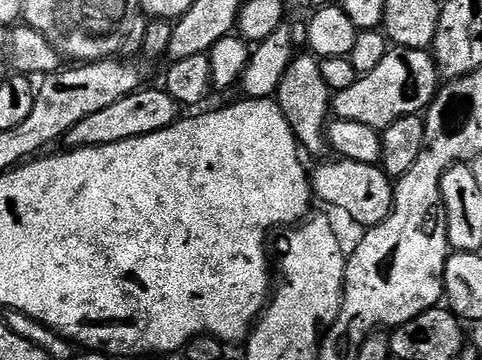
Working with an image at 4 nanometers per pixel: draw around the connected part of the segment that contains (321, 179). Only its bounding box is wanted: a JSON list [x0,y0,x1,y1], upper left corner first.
[310,158,393,230]

